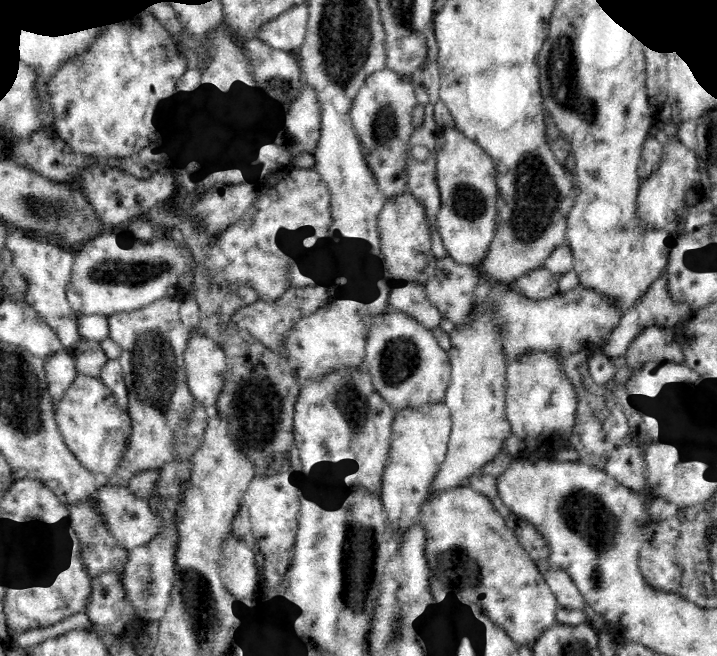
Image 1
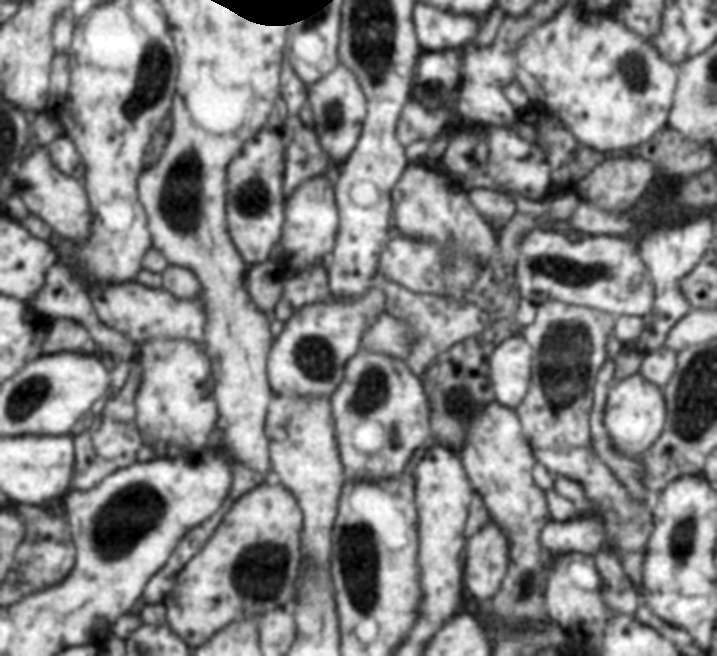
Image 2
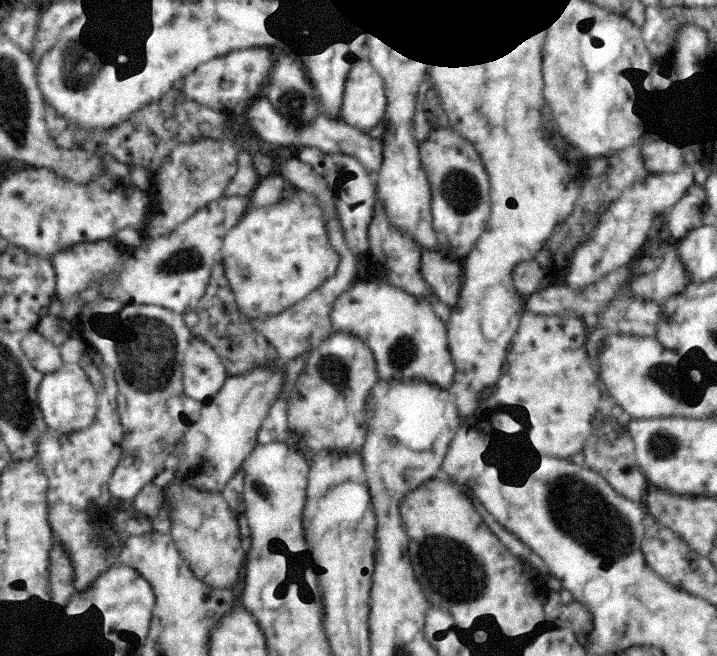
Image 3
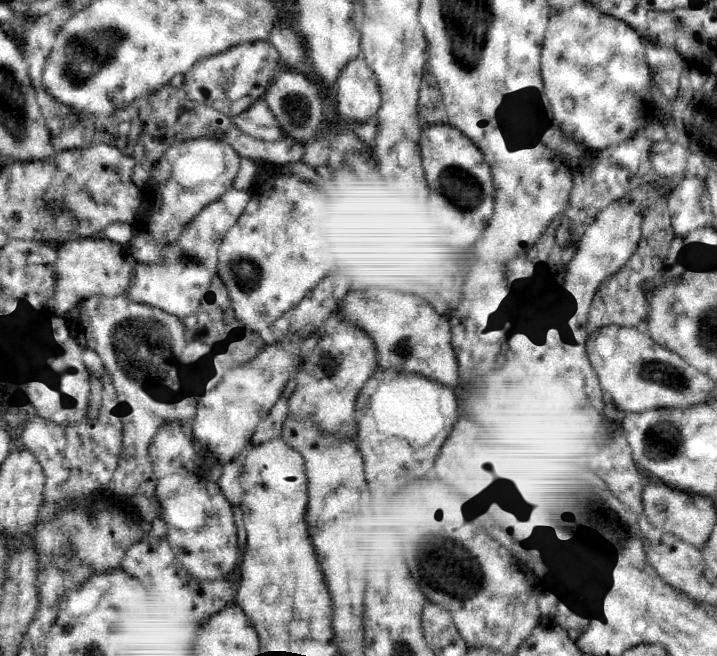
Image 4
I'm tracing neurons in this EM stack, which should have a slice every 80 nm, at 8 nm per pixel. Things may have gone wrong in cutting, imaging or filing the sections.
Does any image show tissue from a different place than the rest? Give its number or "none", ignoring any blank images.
none

